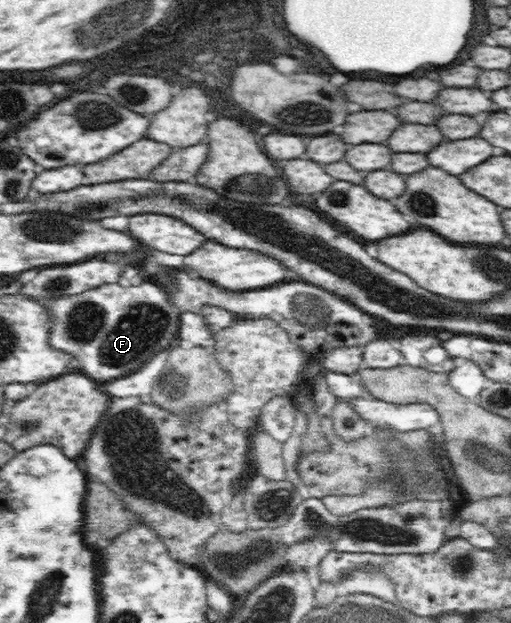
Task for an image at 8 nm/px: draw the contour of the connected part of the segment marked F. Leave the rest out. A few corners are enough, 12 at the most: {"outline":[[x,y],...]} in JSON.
{"outline":[[155,281],[44,300],[85,375],[129,375],[174,346]]}

